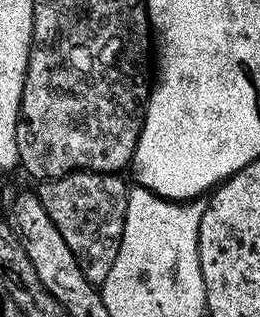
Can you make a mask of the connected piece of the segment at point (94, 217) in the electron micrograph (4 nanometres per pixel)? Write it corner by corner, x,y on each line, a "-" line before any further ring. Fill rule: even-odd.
77,169
72,173
66,173
64,177
58,177
52,181
38,182
37,192
41,203
45,207
45,211
49,215
49,219
53,219
53,227
57,227
57,231
61,231
61,239
65,239
65,243
69,247
69,251
73,251
73,259
77,259
77,267
81,267
81,275
85,275
85,279
89,279
89,283
96,287
102,286
105,279
109,279
109,271
113,271
113,263
117,263
117,251
123,242
123,232
125,231
125,215
127,214
127,194
129,185
122,181
119,173
92,173
90,169

